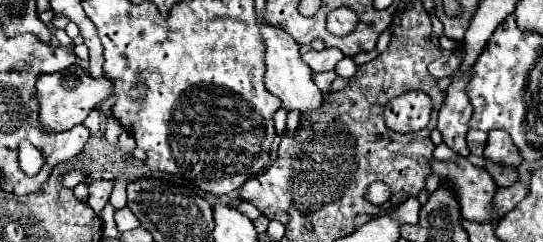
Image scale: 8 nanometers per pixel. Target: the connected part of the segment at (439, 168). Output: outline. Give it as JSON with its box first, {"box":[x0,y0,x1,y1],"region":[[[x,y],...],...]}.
{"box":[431,157,497,223],"region":[[[455,157],[451,161],[433,159],[431,173],[457,189],[463,219],[477,223],[491,221],[491,199],[497,185],[485,169],[473,167],[465,157]]]}

